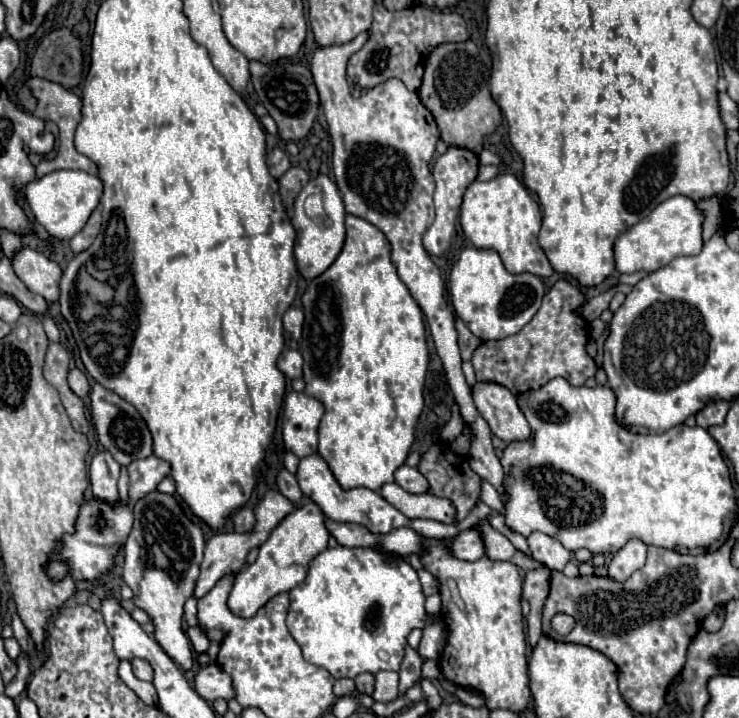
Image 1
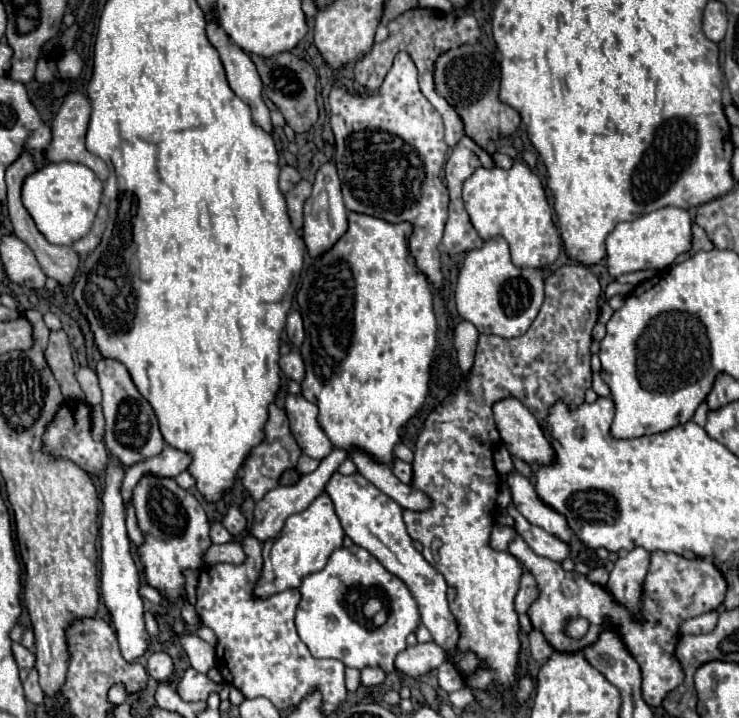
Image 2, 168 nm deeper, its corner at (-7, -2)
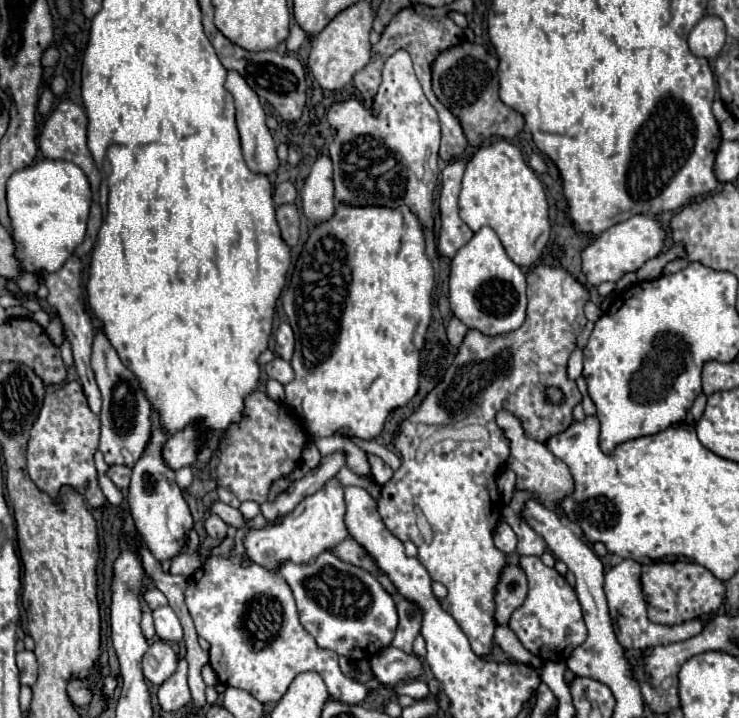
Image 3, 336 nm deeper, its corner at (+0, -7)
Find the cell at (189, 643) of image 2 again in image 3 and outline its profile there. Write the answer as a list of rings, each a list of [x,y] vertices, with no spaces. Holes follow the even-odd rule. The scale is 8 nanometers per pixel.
[[[169,605],[157,607],[153,611],[153,619],[155,619],[157,637],[161,641],[167,641],[167,643],[181,643],[183,641],[183,627],[181,627],[175,611]]]

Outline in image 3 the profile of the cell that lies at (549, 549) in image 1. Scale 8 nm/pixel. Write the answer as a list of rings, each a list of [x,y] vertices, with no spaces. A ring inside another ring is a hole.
[[[511,507],[503,509],[503,519],[509,523],[509,527],[517,535],[517,553],[519,555],[537,555],[541,557],[545,553],[545,541],[523,521],[517,513],[511,511]]]

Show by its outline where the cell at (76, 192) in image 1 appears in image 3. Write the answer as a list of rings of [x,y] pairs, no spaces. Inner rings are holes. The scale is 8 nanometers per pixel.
[[[43,159],[17,171],[7,181],[7,203],[13,225],[15,255],[31,273],[57,271],[85,237],[91,187],[85,173],[69,161]]]

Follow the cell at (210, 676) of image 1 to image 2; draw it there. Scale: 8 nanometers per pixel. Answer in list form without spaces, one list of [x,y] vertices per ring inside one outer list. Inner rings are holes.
[[[188,668],[180,678],[176,692],[186,702],[198,702],[198,700],[206,700],[210,692],[218,692],[218,690],[220,690],[220,684],[214,684],[212,680],[208,680],[206,674],[200,674],[194,668]]]

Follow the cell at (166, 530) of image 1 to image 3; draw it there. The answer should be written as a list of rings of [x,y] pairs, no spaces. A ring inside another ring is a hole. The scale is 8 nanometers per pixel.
[[[153,413],[151,417],[153,417],[151,443],[147,445],[147,451],[143,453],[139,463],[135,463],[133,467],[127,501],[139,539],[155,555],[157,561],[171,561],[173,557],[181,555],[183,547],[187,545],[187,535],[193,529],[193,517],[183,499],[183,491],[175,483],[175,473],[161,459],[161,445],[165,443],[167,435],[159,427],[157,413]]]

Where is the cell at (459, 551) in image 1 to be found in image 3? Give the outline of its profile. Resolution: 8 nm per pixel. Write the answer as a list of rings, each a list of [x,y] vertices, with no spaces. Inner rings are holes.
[[[501,521],[501,523],[497,525],[497,529],[495,529],[495,533],[493,533],[493,543],[495,543],[495,547],[497,547],[499,551],[503,551],[505,555],[509,555],[509,553],[515,551],[517,537],[515,537],[513,529],[511,529],[505,521]]]

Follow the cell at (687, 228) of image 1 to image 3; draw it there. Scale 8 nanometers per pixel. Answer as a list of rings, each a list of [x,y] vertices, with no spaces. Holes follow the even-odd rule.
[[[633,215],[631,219],[609,227],[587,245],[587,249],[581,253],[583,273],[591,285],[599,285],[603,281],[619,281],[625,273],[637,271],[649,259],[655,259],[665,247],[665,237],[667,233],[655,217]]]

